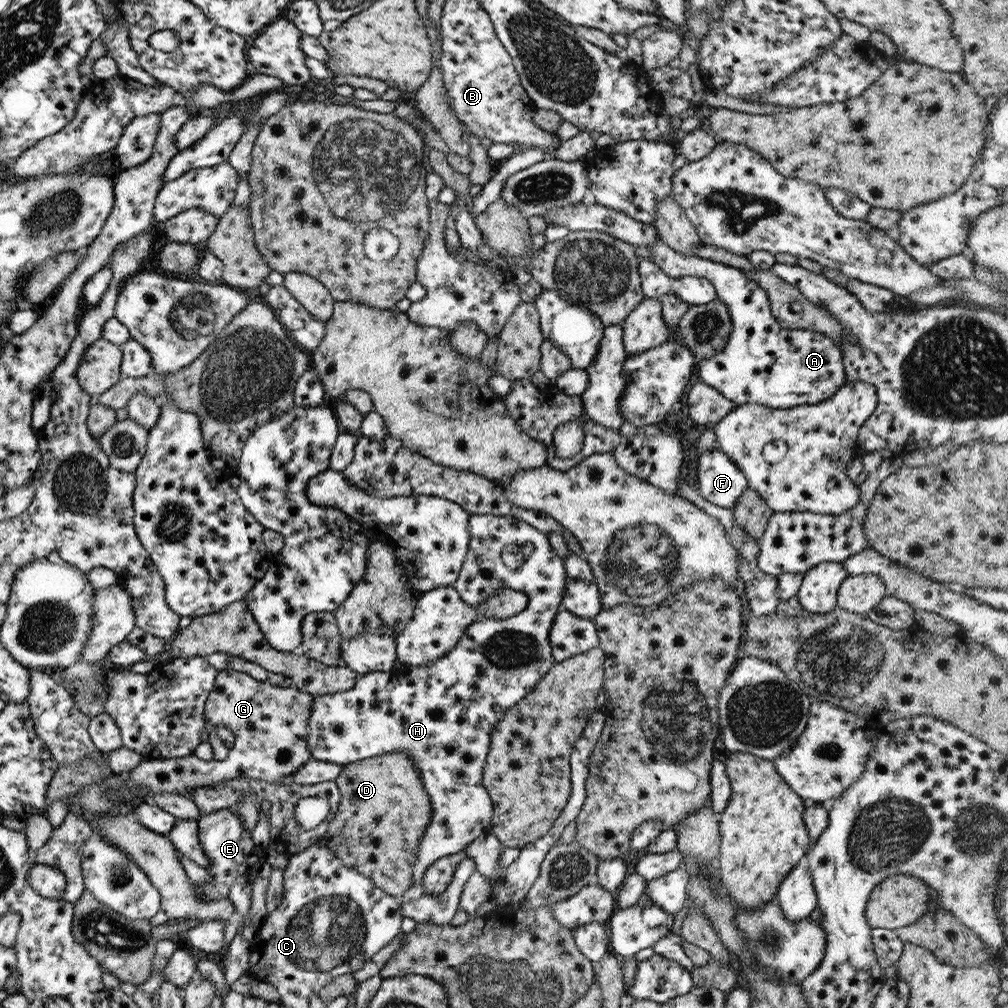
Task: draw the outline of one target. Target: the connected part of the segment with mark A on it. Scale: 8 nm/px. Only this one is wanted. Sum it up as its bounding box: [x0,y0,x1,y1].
[648,239,848,409]

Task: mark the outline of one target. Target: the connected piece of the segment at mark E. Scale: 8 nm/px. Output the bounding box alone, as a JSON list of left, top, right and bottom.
[195,809,262,900]

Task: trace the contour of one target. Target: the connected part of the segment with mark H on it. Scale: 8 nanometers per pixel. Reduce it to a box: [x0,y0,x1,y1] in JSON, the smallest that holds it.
[307,514,567,925]

